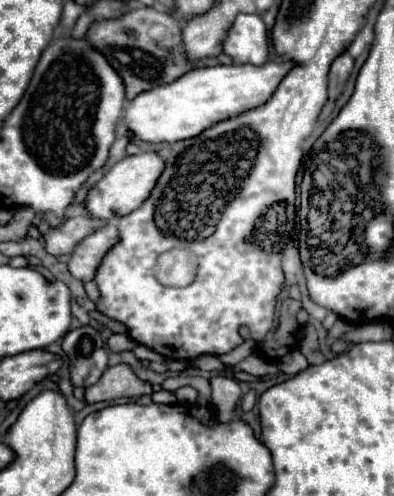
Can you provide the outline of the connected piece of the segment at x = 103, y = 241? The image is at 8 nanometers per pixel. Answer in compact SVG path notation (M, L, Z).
M113 223L89 235L83 243L75 247L69 261L69 271L81 281L93 281L97 267L101 265L101 259L109 253L109 247L113 247L117 239L119 239L119 231Z

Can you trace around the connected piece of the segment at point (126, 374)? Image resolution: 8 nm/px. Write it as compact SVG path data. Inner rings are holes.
M121 363L115 367L109 367L101 379L85 391L85 401L87 403L97 403L97 401L109 401L109 399L119 399L119 397L129 397L137 399L141 395L151 395L153 387L145 381L141 381L135 371ZM147 385L147 391L145 391Z

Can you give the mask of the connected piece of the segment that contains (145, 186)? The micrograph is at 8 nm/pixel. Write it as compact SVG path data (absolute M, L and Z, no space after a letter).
M149 151L139 155L129 155L121 161L117 161L99 181L99 187L95 187L87 199L87 213L97 219L117 219L123 215L129 215L131 211L139 209L141 203L149 197L149 191L153 191L157 179L161 177L161 171L165 169L165 161L161 155Z

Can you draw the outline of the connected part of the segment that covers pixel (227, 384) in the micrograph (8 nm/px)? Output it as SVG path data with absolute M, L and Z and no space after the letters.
M215 375L211 377L211 389L213 389L213 409L217 413L219 421L231 421L235 417L235 407L241 397L241 389L237 381L229 375Z

